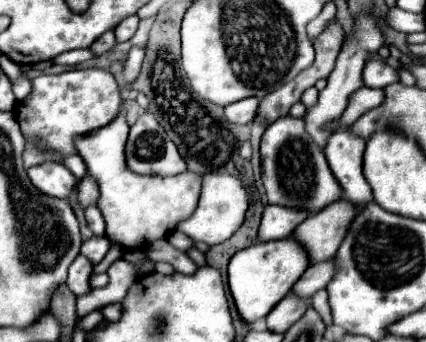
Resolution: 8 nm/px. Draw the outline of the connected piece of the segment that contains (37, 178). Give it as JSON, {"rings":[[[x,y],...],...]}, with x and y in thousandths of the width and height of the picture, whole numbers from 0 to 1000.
{"rings":[[[103,474],[103,480],[75,485],[66,497],[66,515],[94,561],[131,579],[164,573],[178,538],[174,509],[141,474]]]}

